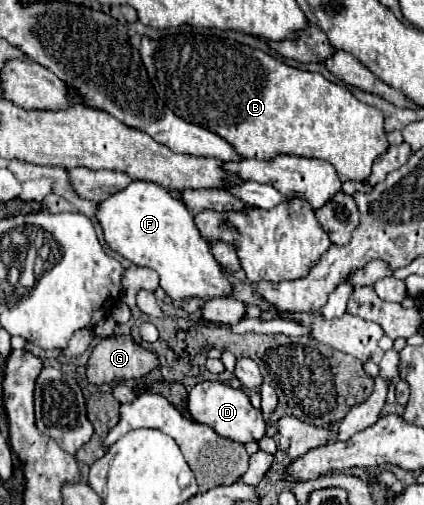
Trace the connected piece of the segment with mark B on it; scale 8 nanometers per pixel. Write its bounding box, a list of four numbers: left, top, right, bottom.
[141,34,389,182]

